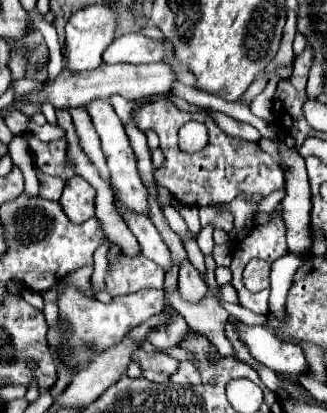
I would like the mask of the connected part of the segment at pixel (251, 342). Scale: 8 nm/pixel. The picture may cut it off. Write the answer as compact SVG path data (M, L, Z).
M235 323L235 327L237 327L237 335L241 343L249 349L251 357L263 363L265 367L277 373L283 373L283 371L291 375L307 373L307 359L299 345L279 341L261 325Z

